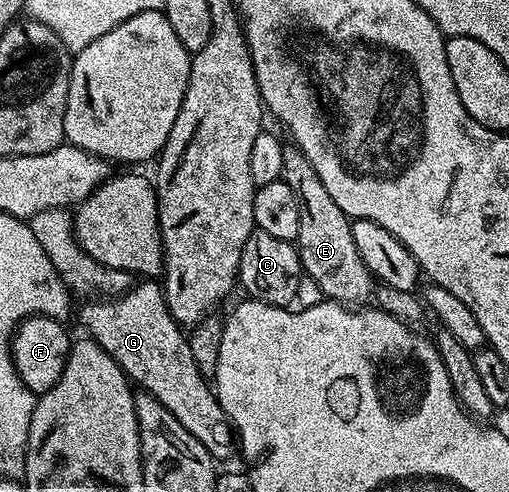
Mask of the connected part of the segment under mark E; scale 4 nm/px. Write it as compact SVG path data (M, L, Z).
M284 145L282 178L298 178L296 189L300 200L300 232L296 245L303 275L318 285L322 293L319 295L323 299L341 302L351 308L369 303L375 297L376 280L368 272L364 260L360 260L360 252L356 252L350 227L352 220L343 212L340 204L328 196L328 188L324 188L320 176L316 176L316 168L312 168L308 156L304 156L299 146Z

